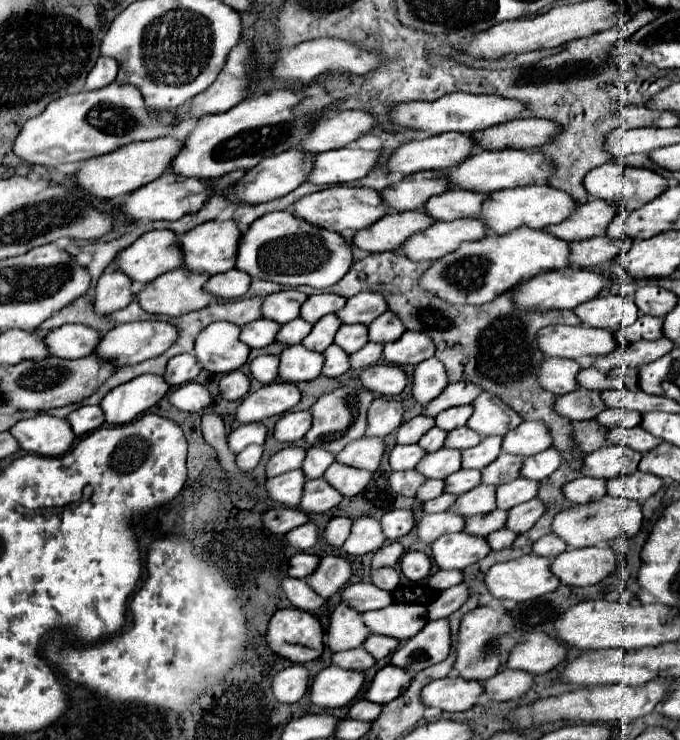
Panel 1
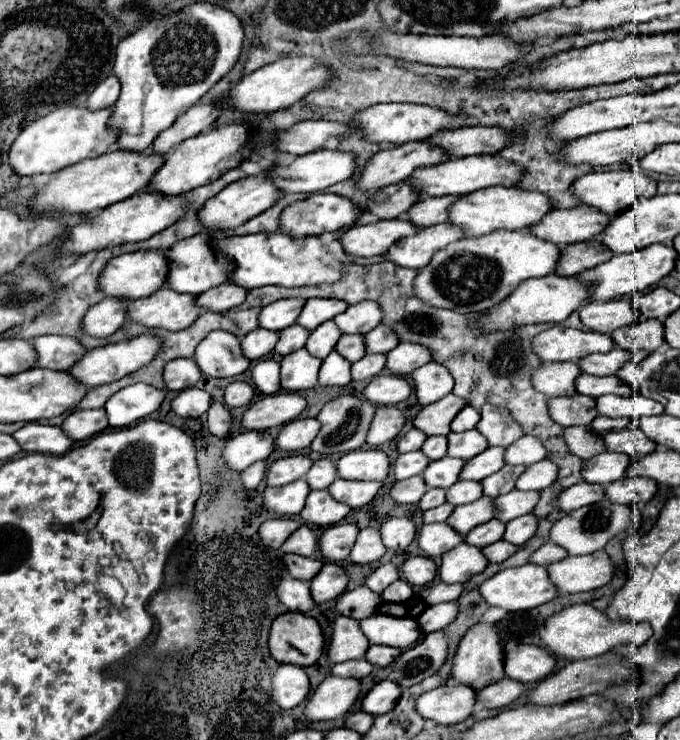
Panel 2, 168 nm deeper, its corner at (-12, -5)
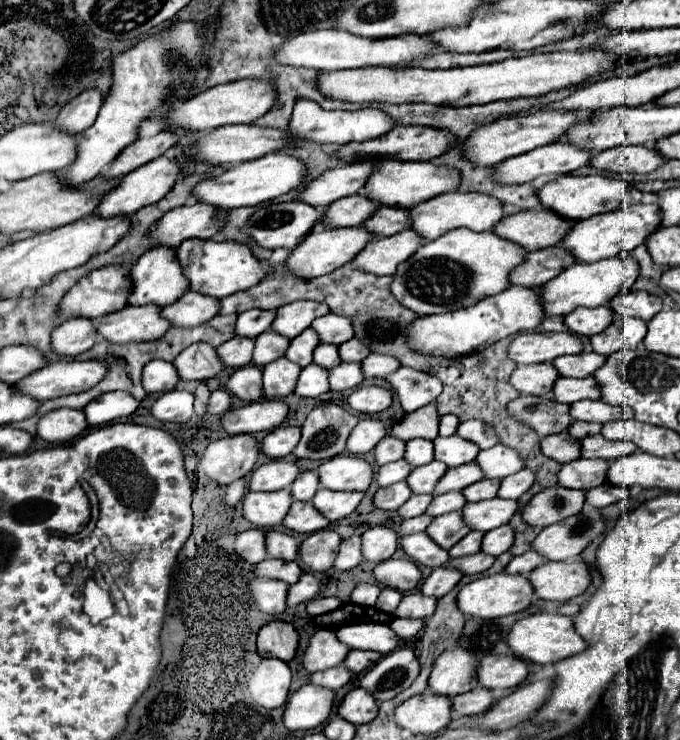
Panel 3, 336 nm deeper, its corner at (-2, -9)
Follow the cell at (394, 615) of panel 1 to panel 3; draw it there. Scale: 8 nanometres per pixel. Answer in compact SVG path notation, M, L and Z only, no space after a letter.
M362 622L362 624L344 624L336 630L340 642L354 650L376 650L388 654L398 646L398 636L386 624Z

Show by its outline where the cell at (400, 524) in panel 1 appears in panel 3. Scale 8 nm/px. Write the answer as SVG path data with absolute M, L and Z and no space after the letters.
M386 526L368 528L362 534L362 554L370 562L388 560L398 546L398 534Z

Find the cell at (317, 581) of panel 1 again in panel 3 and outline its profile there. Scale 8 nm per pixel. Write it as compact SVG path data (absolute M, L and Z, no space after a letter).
M304 572L296 584L288 590L288 606L298 606L314 600L320 592L320 578L316 578L312 572Z

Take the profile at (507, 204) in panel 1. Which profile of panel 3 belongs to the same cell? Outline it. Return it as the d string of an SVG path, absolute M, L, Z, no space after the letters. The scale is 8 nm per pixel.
M446 192L436 198L430 198L428 202L418 204L410 210L410 218L414 218L412 228L418 234L422 234L426 240L440 238L448 230L456 230L456 228L470 228L476 232L494 230L494 226L504 216L506 214L502 210L502 202L498 202L496 198L490 198L488 194L478 194L478 192Z

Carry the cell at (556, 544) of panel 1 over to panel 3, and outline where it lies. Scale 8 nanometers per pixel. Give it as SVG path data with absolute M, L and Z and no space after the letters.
M528 550L520 556L514 556L512 562L506 566L508 574L530 574L534 568L538 568L540 564L544 564L546 558L542 558L538 552Z

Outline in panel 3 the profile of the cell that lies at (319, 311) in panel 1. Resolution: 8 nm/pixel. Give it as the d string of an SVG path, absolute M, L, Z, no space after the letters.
M290 302L290 304L278 308L278 316L272 324L272 330L282 336L296 338L316 318L320 318L328 312L330 312L330 308L322 302Z

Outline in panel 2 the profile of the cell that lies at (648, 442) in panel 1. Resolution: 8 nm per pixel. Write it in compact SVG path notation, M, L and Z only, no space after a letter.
M628 428L604 434L604 444L608 452L624 452L630 458L644 456L656 450L656 444L650 438L646 438L642 432L628 430Z

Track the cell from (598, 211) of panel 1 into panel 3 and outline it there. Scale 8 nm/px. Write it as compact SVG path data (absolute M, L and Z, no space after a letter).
M526 210L504 218L494 232L526 250L540 250L560 244L564 234L570 232L570 220L550 210Z

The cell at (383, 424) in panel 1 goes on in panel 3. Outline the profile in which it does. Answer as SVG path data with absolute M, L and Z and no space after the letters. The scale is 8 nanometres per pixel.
M364 418L356 424L352 430L346 450L352 454L364 454L370 452L382 438L386 436L386 426L382 420L376 418Z

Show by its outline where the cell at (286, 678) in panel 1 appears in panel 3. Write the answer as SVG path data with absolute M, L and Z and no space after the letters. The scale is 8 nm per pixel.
M270 658L262 660L256 674L250 678L248 690L264 708L280 708L286 704L292 684L292 672L286 662Z

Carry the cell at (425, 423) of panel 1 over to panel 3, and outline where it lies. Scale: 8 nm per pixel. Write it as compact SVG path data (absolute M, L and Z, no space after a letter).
M394 436L382 438L382 440L376 444L376 448L374 448L376 462L378 462L380 466L404 458L404 452L406 452L406 442L404 442L404 440L398 440L398 438L394 438Z

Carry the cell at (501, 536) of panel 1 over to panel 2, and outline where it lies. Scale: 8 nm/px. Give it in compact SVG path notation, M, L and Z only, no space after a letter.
M498 540L498 542L494 542L492 546L482 548L482 554L486 556L486 560L488 560L490 564L498 564L498 562L504 562L506 558L510 558L516 550L518 550L518 548L516 548L516 546L512 546L510 542Z

